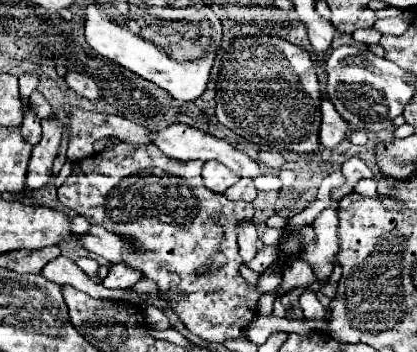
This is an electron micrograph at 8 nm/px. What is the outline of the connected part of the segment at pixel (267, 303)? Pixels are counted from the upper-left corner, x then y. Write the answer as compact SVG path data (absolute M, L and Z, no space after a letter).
M275 290L275 292L271 292L271 294L265 294L261 300L259 300L259 316L271 316L271 312L273 312L273 298L275 296L283 296L283 292L279 292L279 290Z

